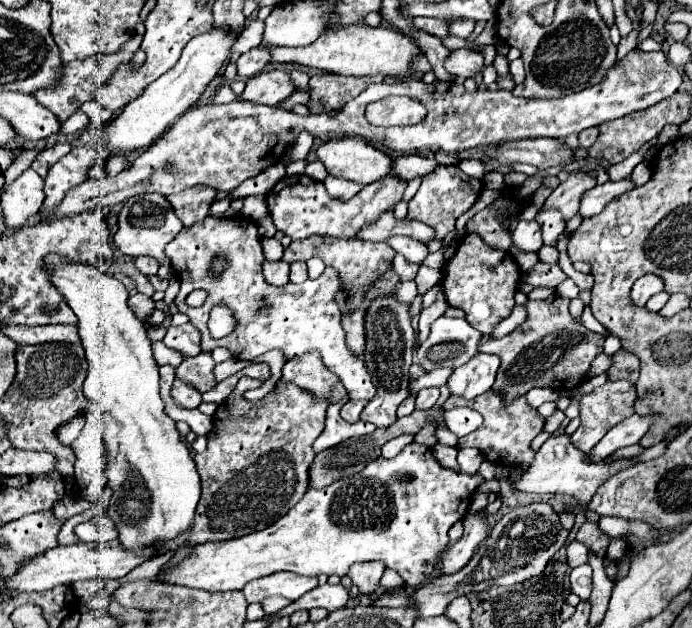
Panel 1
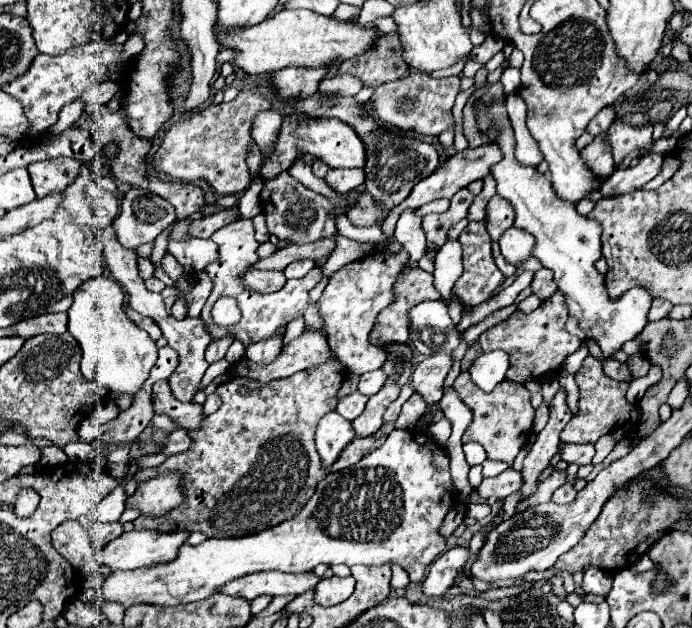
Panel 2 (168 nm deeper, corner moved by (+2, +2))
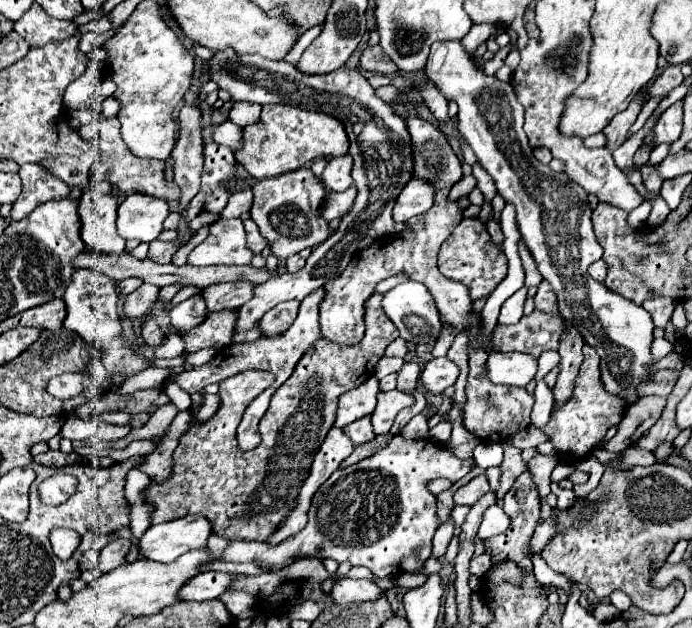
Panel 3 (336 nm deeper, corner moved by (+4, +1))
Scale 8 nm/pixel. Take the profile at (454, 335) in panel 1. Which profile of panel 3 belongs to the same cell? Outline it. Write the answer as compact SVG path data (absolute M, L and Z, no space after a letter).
M416 281L398 283L394 289L390 289L384 295L382 309L388 315L388 319L398 327L400 337L406 343L434 345L434 341L438 339L438 331L442 331L442 325L440 325L440 319L438 319L438 309L434 305L434 299L430 299L430 293L426 291L426 287L422 287L422 283L416 283Z

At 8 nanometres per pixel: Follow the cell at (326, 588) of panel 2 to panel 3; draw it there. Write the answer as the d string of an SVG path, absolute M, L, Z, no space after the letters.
M338 579L332 589L332 599L336 603L366 603L378 601L384 591L370 579Z

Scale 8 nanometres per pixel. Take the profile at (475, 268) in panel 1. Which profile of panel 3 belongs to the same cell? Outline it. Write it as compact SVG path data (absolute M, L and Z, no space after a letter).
M462 219L450 239L440 247L438 269L444 277L466 283L466 287L470 287L470 297L476 301L488 297L496 289L496 285L506 277L508 263L504 251L492 241L486 225L480 219Z

